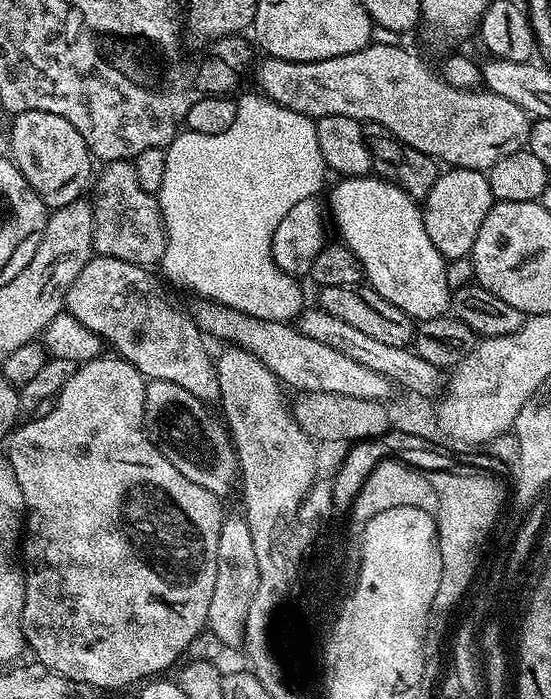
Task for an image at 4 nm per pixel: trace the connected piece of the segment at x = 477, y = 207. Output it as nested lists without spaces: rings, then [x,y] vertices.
[[[454,167],[441,171],[430,194],[422,201],[422,211],[424,229],[430,234],[430,240],[445,261],[453,262],[452,260],[460,260],[463,256],[465,259],[471,253],[478,238],[478,230],[482,230],[482,222],[493,203],[490,182],[483,171]]]

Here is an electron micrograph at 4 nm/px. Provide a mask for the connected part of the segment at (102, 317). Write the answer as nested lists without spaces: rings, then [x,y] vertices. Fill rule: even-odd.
[[[106,256],[93,257],[81,274],[71,284],[65,296],[65,309],[76,320],[86,326],[97,337],[108,343],[121,359],[129,360],[148,380],[174,382],[174,386],[182,386],[182,390],[190,390],[194,398],[205,402],[216,402],[220,398],[216,361],[213,353],[208,353],[206,337],[200,331],[199,323],[192,320],[172,300],[163,296],[165,285],[159,275],[151,276],[147,267],[130,264],[121,259]]]

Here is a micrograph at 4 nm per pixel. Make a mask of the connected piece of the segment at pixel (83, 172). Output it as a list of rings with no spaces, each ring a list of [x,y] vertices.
[[[18,112],[11,117],[11,120],[12,153],[10,153],[10,159],[16,165],[16,169],[24,175],[29,186],[44,199],[49,209],[55,210],[81,199],[87,188],[89,191],[90,181],[94,176],[94,171],[92,172],[94,157],[89,152],[82,134],[78,134],[78,130],[74,130],[74,126],[66,122],[66,118],[58,118],[58,114],[49,112]]]

